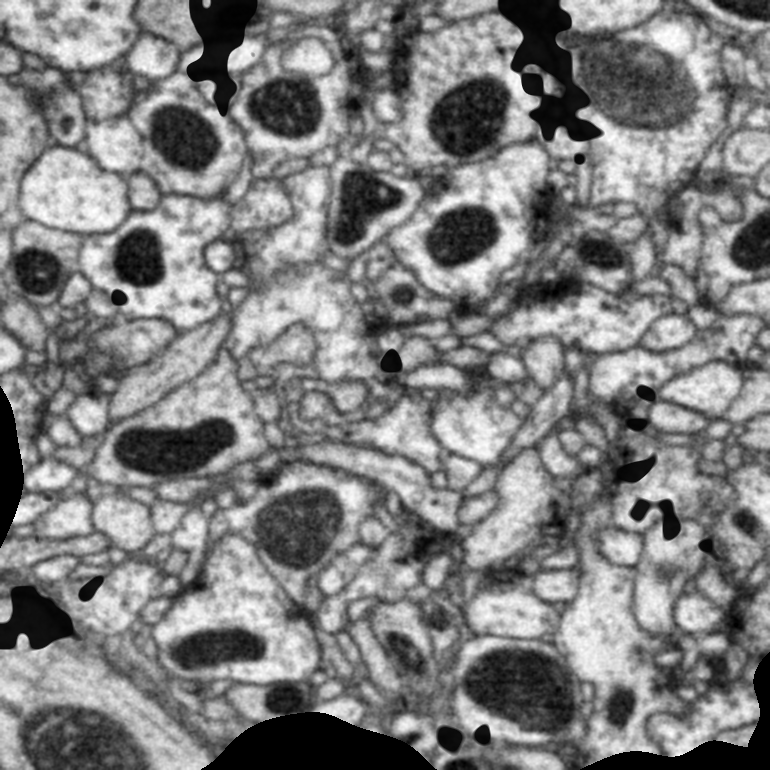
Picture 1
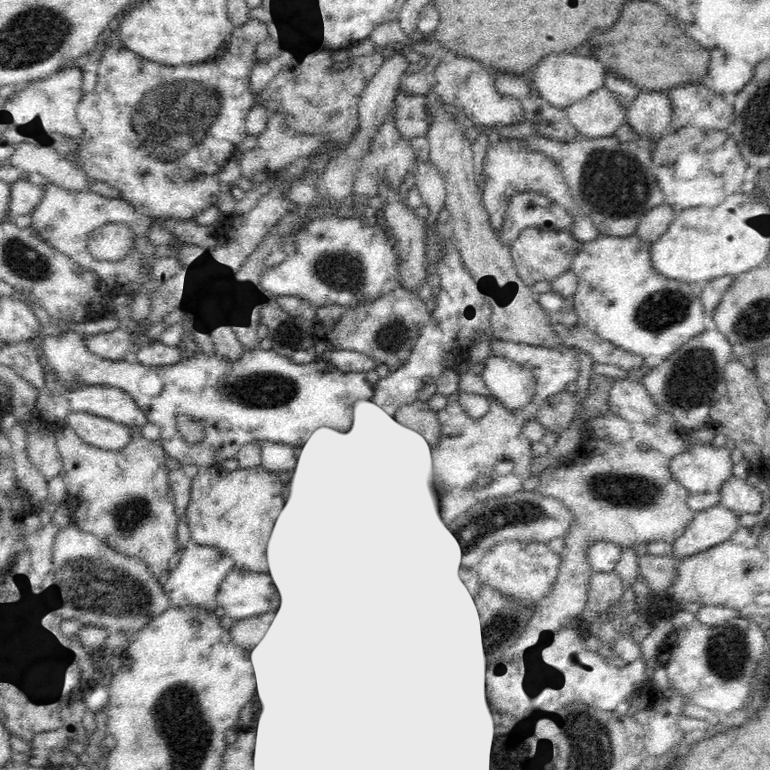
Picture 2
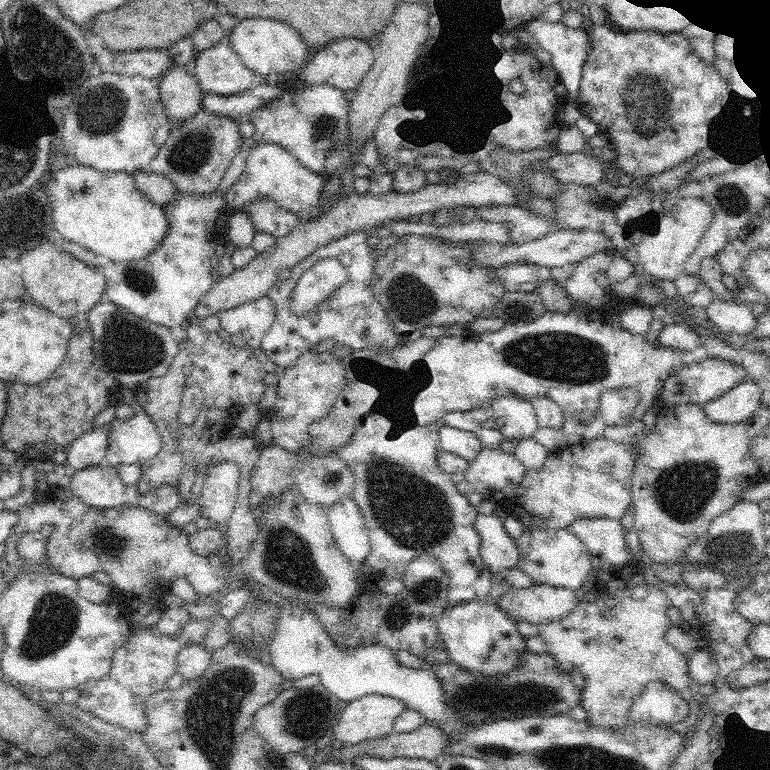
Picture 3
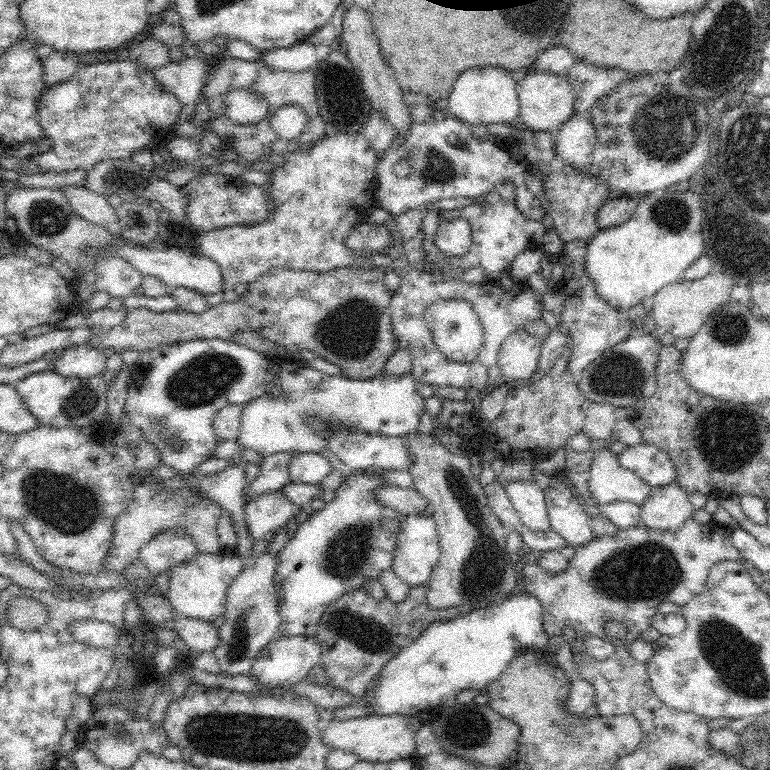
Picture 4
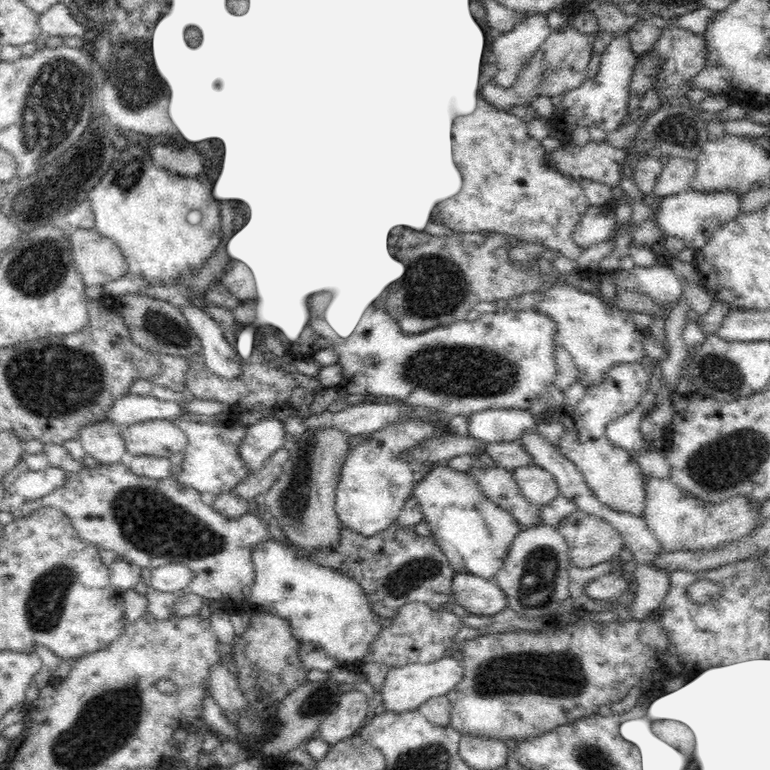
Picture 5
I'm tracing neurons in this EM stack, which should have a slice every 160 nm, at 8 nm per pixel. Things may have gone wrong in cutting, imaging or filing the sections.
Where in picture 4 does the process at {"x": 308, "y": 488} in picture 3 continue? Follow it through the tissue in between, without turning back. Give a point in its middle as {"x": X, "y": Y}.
{"x": 406, "y": 501}

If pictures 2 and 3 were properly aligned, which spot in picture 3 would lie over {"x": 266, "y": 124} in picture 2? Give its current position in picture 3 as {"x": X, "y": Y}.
{"x": 556, "y": 96}

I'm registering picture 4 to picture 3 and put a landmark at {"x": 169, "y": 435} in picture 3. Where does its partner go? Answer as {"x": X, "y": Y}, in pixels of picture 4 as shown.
{"x": 586, "y": 467}

